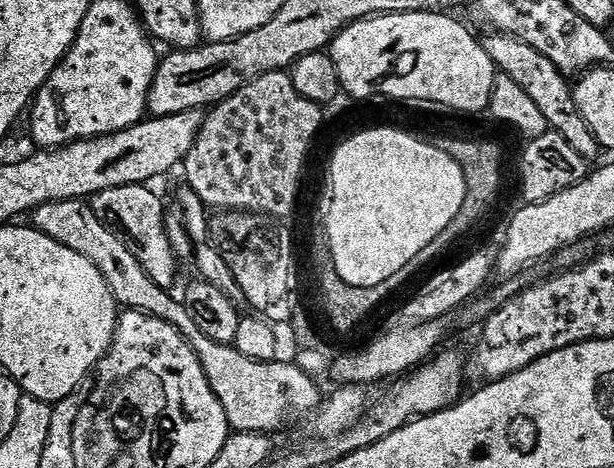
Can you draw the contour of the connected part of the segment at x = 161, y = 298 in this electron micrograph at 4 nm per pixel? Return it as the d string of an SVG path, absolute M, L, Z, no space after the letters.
M71 198L65 202L47 202L31 211L30 222L35 229L50 236L50 240L58 240L58 244L66 244L66 248L78 252L78 256L86 256L86 260L102 272L102 280L106 280L110 292L124 310L141 310L143 314L154 316L173 326L187 340L198 356L202 372L206 372L206 380L210 380L210 388L214 388L214 396L218 396L218 404L222 404L222 412L226 412L226 420L233 431L272 436L275 430L296 426L303 418L311 419L320 409L322 393L316 387L317 379L303 371L295 361L250 360L242 356L235 345L218 344L210 340L210 336L205 336L202 328L194 324L183 301L177 295L175 298L172 290L154 284L154 280L142 272L142 264L134 260L134 252L130 252L130 248L126 248L126 244L122 244L122 240L98 220L98 216L94 216L87 201Z

